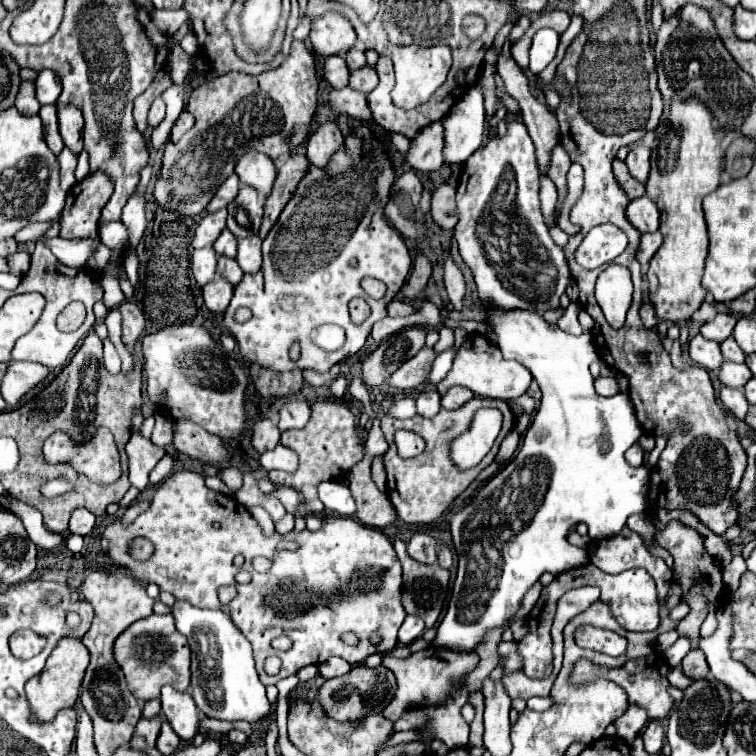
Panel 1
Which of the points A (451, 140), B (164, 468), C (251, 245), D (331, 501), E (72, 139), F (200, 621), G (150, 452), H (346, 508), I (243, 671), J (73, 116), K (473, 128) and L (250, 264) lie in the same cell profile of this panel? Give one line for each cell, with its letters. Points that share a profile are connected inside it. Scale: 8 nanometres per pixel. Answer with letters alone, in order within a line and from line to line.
A K
B
C L
D H
E J
F I
G

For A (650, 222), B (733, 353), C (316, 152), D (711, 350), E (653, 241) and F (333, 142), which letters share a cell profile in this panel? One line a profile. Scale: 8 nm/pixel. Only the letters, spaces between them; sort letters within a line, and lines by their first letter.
A
B
C F
D
E

